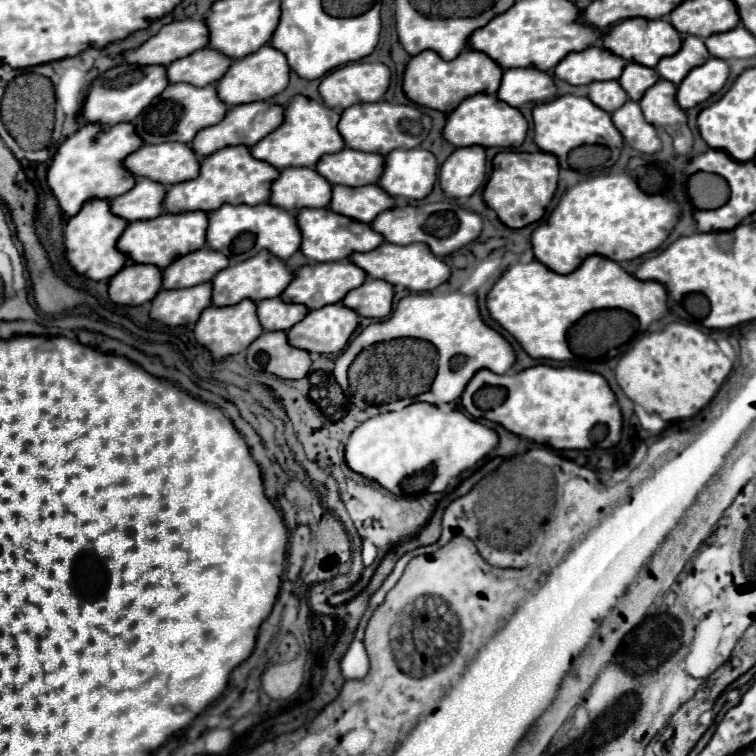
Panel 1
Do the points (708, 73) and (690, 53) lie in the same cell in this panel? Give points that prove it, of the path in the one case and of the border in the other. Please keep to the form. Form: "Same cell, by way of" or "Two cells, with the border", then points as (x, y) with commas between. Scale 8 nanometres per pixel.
Two cells, with the border (677, 85), (685, 79), (685, 76), (689, 75), (689, 72), (693, 71), (693, 68), (701, 67), (710, 57)

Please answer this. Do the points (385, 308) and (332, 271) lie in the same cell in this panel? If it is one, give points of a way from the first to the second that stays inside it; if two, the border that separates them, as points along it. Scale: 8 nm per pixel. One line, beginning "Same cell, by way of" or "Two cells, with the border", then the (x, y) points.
Two cells, with the border (341, 302), (341, 300), (343, 300), (343, 298), (347, 295), (347, 292), (350, 292), (351, 290), (354, 290), (355, 288), (362, 286), (367, 278)

